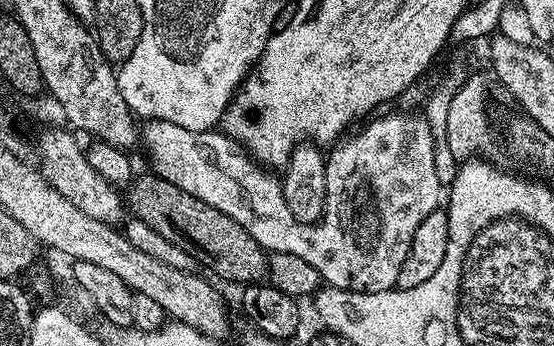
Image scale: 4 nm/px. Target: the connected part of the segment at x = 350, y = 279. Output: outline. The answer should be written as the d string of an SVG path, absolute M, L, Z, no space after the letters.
M386 114L383 118L378 117L371 117L369 121L362 124L367 124L367 126L359 125L353 132L347 133L333 147L332 150L335 150L329 151L326 160L326 206L322 209L322 217L313 224L296 220L292 208L288 208L288 200L282 191L279 175L269 174L272 172L259 165L241 142L237 142L235 138L230 138L224 132L219 132L217 129L190 131L188 128L180 128L180 124L168 124L164 120L150 120L141 127L140 142L143 147L146 145L146 154L150 157L151 164L154 165L151 166L153 173L157 174L159 178L176 184L176 188L184 188L184 192L188 192L188 196L196 196L196 200L204 200L204 204L212 204L212 208L220 208L220 212L224 212L224 216L232 216L232 220L236 220L236 224L240 224L240 228L244 228L244 232L248 232L248 236L252 236L252 240L256 240L256 244L260 244L263 250L291 253L293 256L306 260L316 270L325 285L335 286L341 290L384 294L387 290L397 287L400 268L410 251L412 236L416 236L416 228L420 228L420 224L424 224L426 217L434 210L439 209L441 202L438 201L441 198L443 201L444 186L436 174L436 156L434 155L436 141L425 118L418 114L417 116L414 114Z

